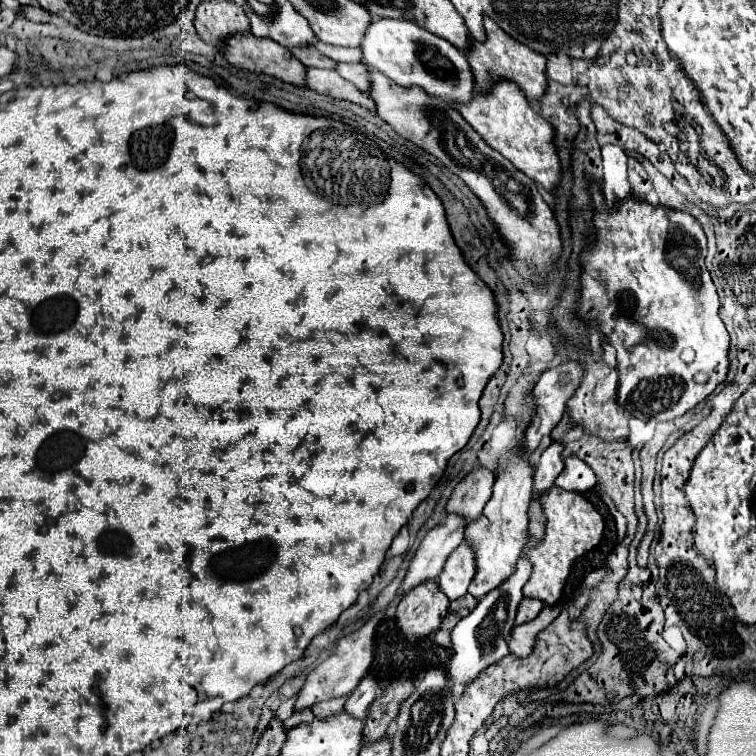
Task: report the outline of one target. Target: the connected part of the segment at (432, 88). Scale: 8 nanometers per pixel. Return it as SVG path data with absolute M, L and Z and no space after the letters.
M375 18L369 26L369 32L365 34L365 40L361 42L361 50L365 56L365 64L379 70L403 88L419 86L431 98L441 98L449 104L469 104L473 100L475 76L465 54L447 40L425 32L425 28L409 20Z

